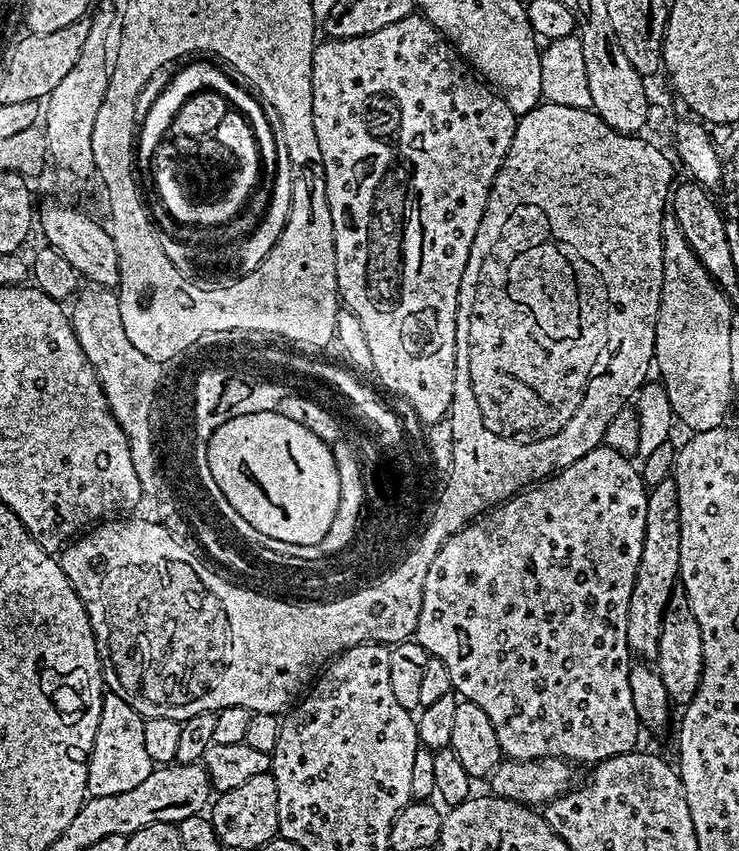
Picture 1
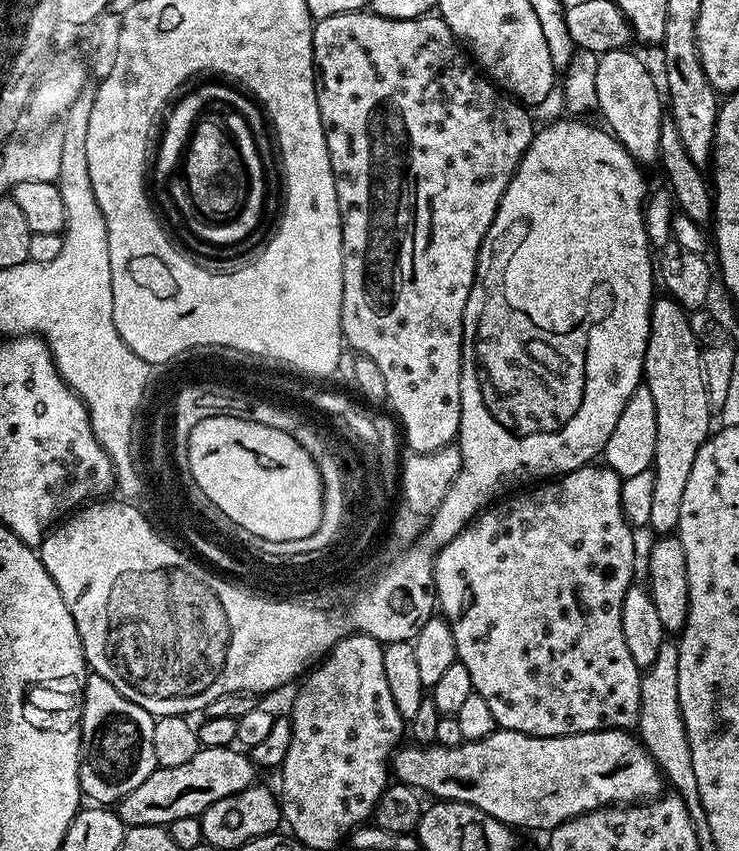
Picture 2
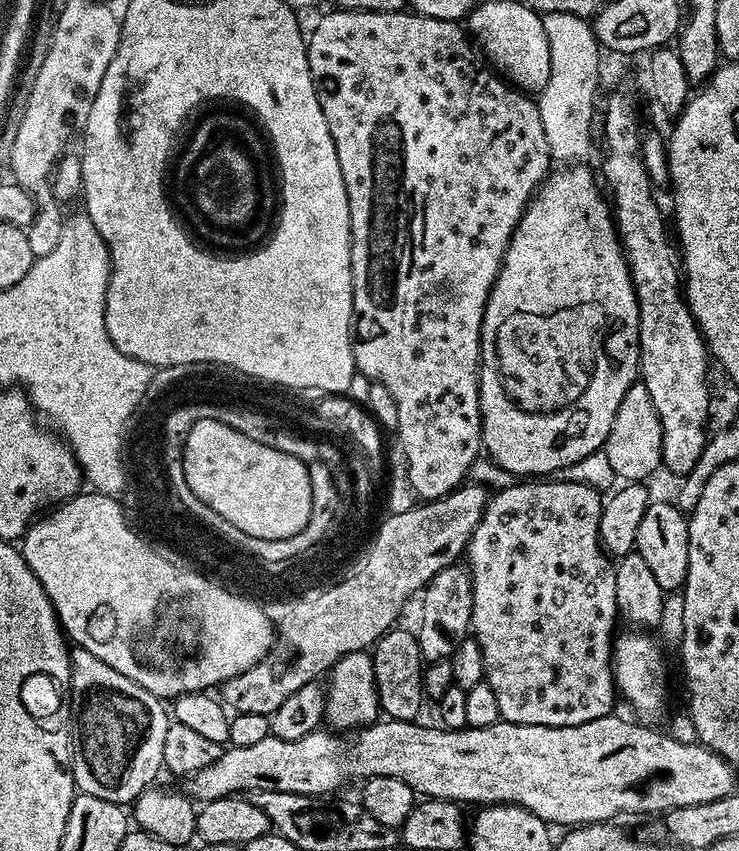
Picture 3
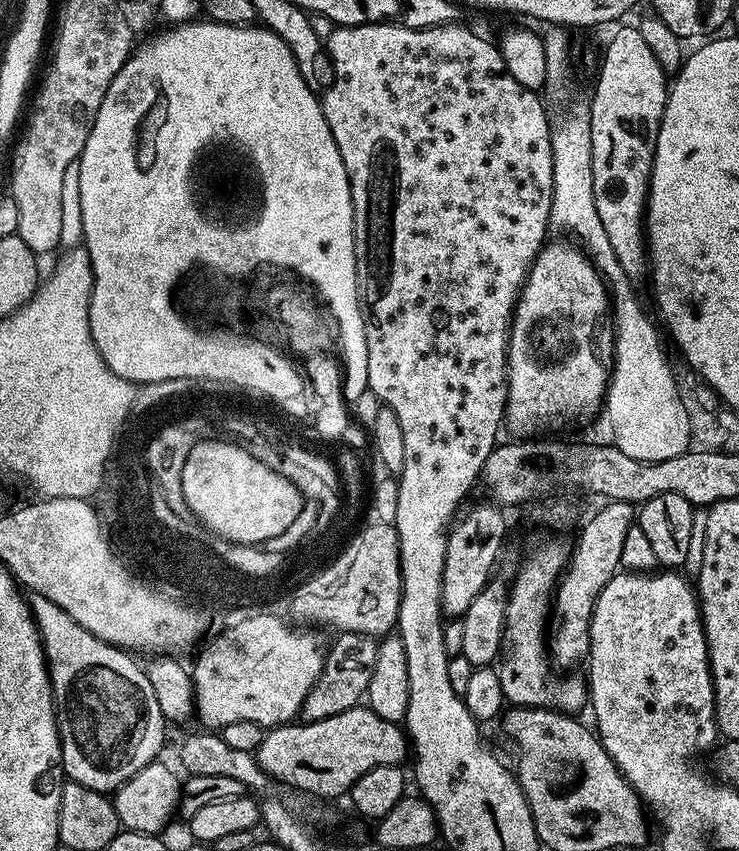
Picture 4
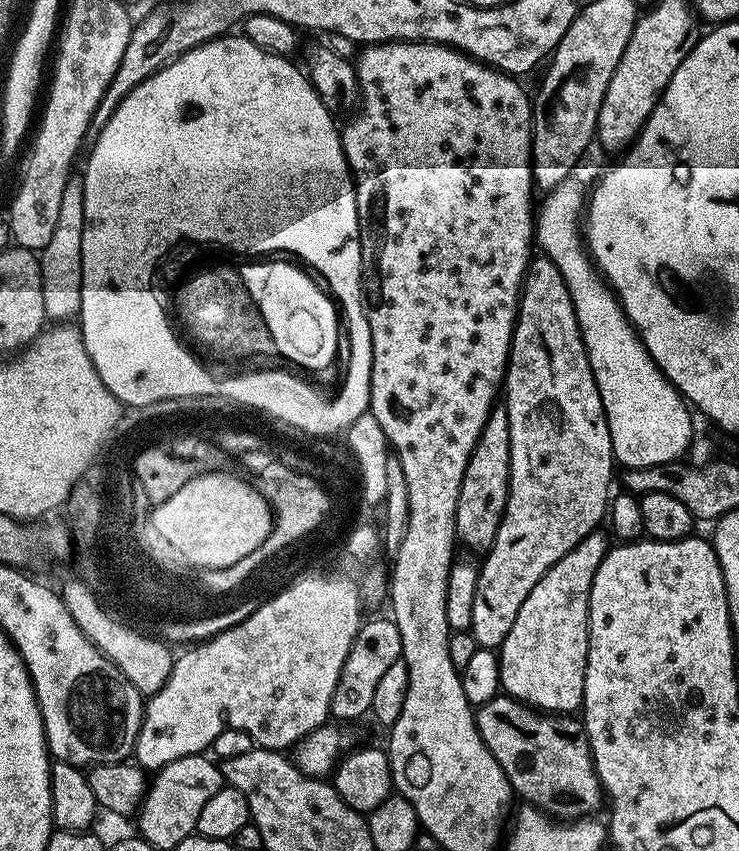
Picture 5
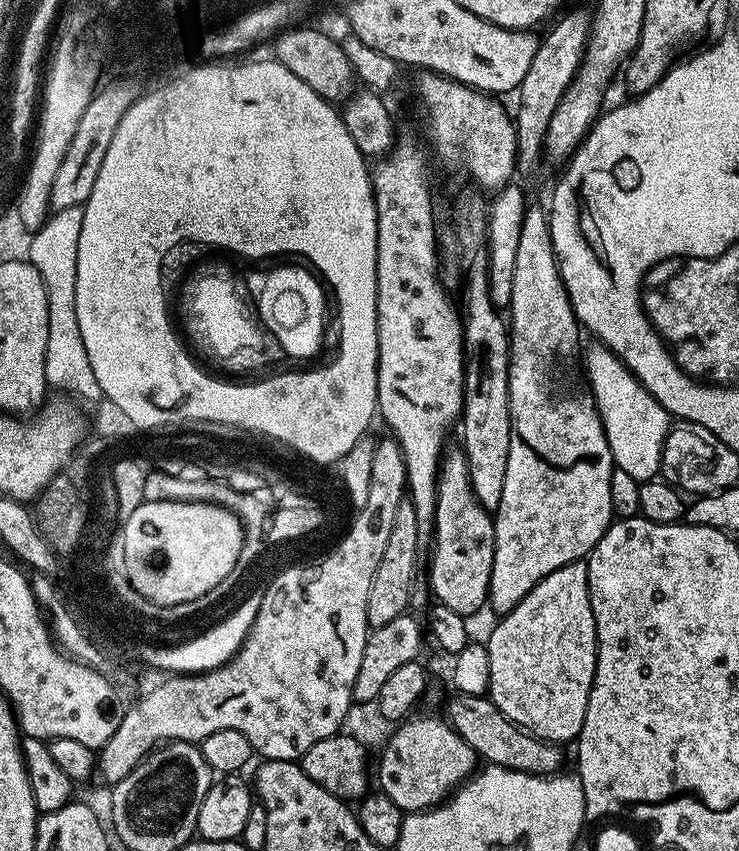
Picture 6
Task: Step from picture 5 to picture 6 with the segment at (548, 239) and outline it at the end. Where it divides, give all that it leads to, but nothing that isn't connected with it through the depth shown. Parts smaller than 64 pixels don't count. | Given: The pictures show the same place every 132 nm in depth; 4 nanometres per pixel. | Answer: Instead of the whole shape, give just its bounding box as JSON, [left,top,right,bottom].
[587,342,670,480]

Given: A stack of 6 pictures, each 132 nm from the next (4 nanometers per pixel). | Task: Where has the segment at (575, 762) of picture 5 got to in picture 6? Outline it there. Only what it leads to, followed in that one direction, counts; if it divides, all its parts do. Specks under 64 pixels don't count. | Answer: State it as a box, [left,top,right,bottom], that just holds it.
[446,694,564,776]

